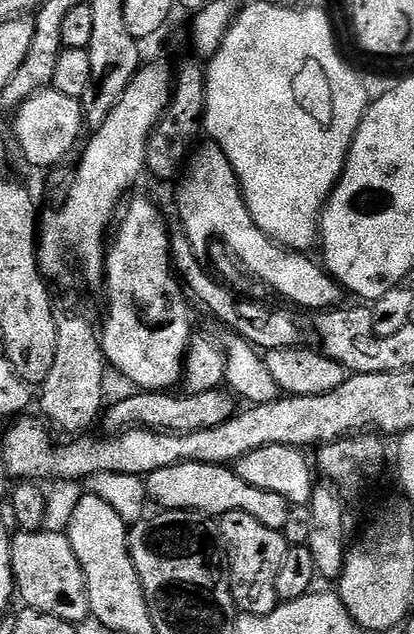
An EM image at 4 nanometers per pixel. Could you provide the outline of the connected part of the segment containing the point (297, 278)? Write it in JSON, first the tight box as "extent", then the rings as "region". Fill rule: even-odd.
{"extent":[176,140,341,313],"region":[[[203,140],[191,152],[179,183],[176,193],[179,224],[197,255],[205,256],[212,243],[219,241],[232,252],[247,274],[249,272],[284,298],[311,313],[331,310],[341,302],[340,285],[319,262],[314,263],[303,252],[291,251],[273,243],[254,224],[246,209],[233,166],[216,142]]]}

